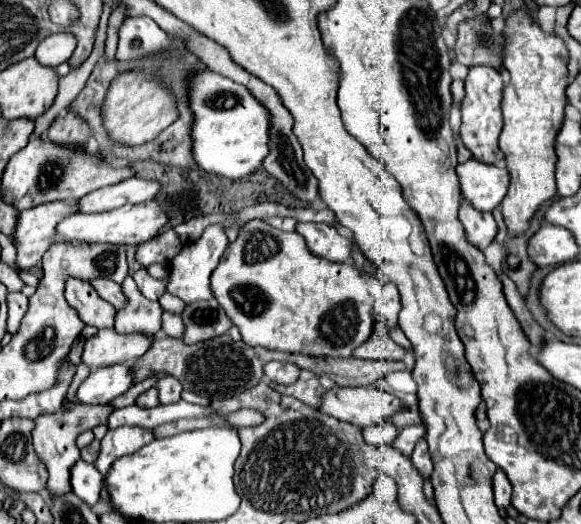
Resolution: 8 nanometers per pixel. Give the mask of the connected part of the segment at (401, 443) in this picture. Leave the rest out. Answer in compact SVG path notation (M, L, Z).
M410 425L410 427L404 427L396 441L392 443L394 449L398 449L404 457L410 457L412 455L412 449L416 447L416 443L426 435L426 429L422 425Z

